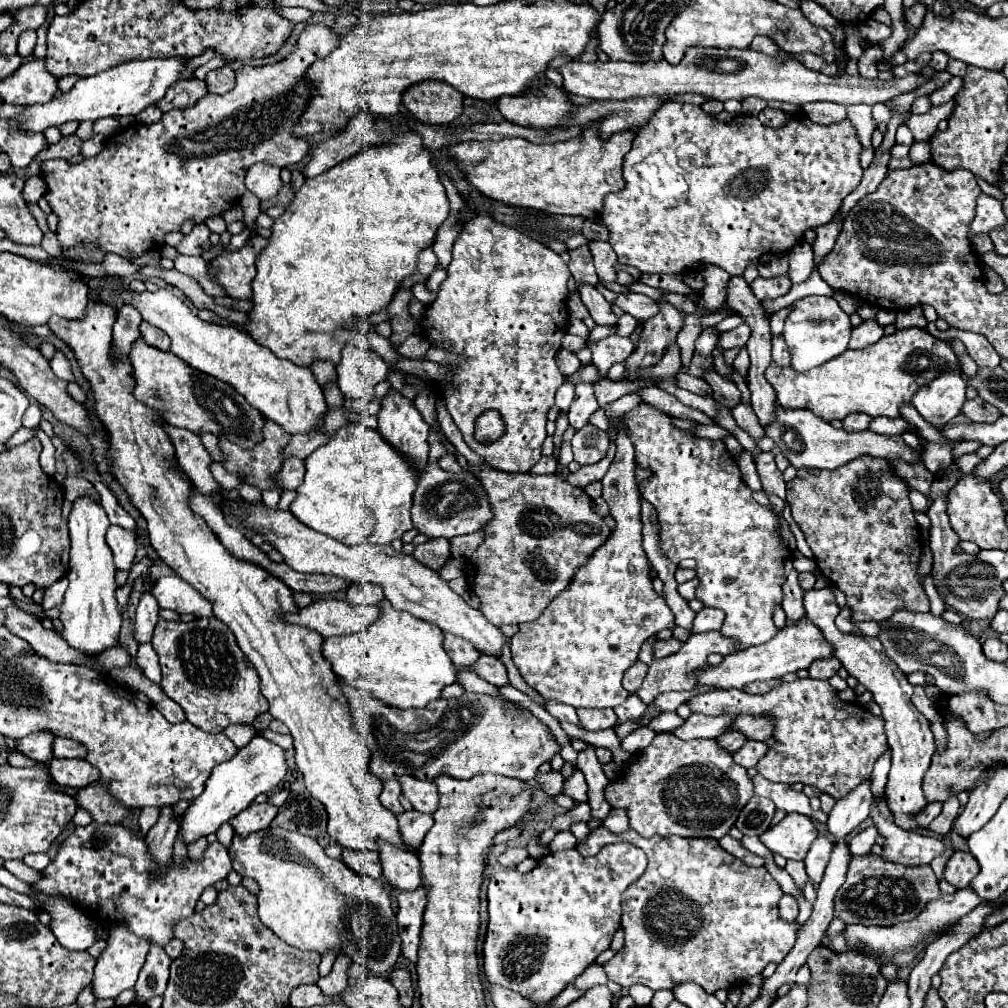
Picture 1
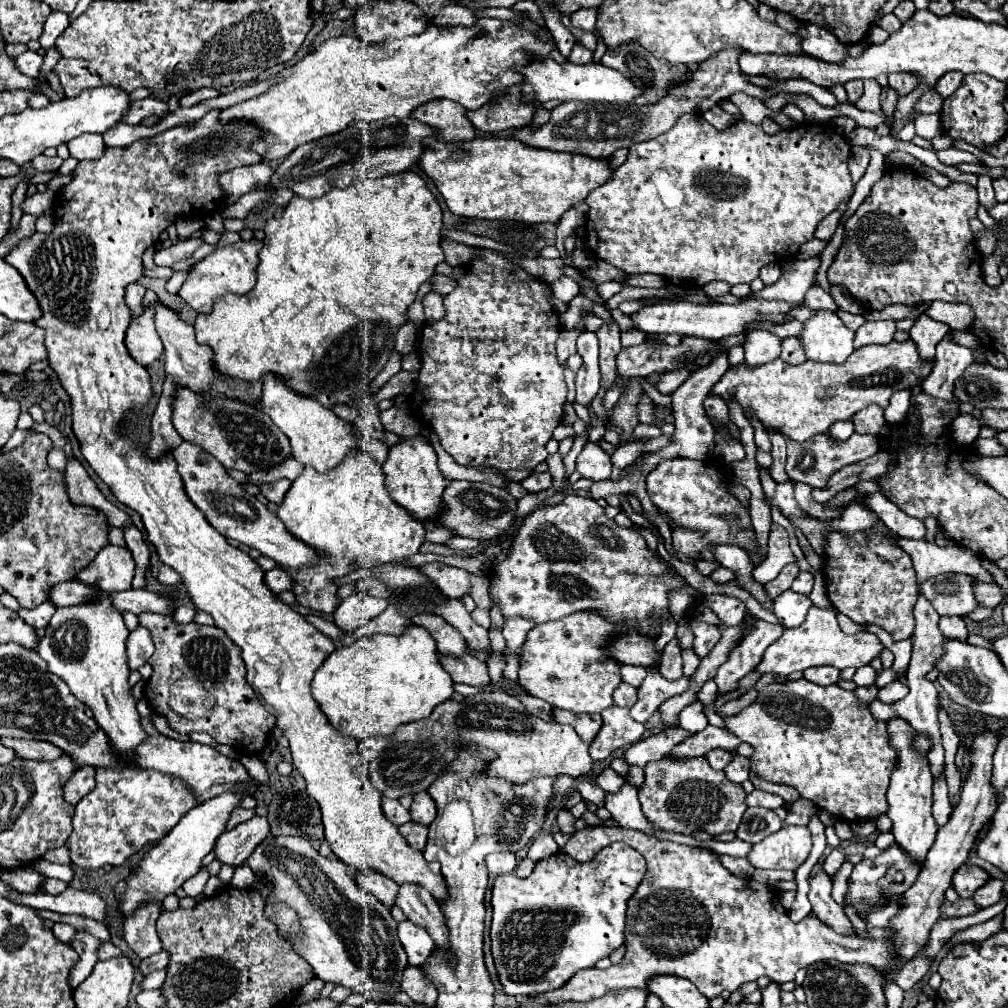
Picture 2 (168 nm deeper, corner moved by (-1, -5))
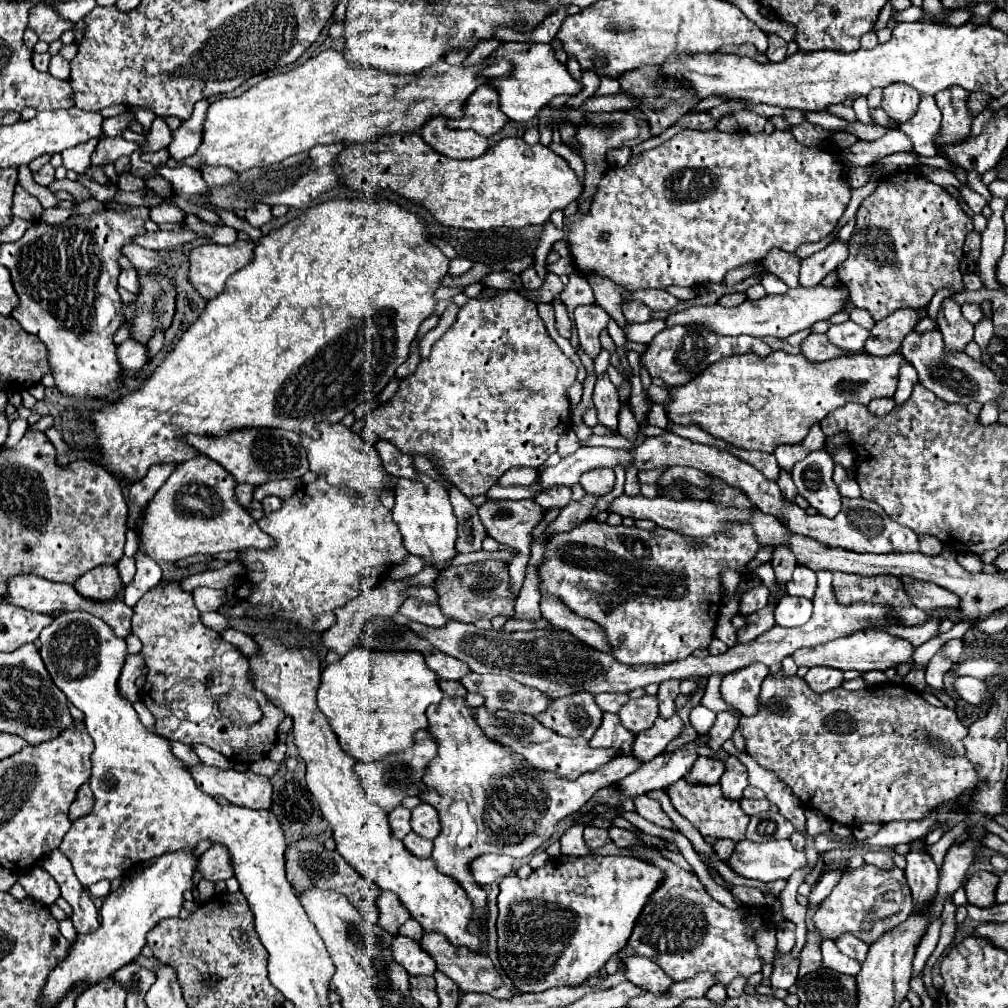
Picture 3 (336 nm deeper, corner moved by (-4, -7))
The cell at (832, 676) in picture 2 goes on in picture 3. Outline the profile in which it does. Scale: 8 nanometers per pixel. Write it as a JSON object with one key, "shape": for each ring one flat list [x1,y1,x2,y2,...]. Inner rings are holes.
{"shape":[[816,666,812,670,808,670,808,674,804,676,804,680,808,682,808,686,814,690,814,692,828,692,832,688,838,688,842,684,842,672,840,670,832,670,832,668,822,668,822,666]]}

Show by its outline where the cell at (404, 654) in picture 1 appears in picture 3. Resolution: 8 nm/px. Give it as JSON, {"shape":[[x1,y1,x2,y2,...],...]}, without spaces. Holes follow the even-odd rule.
{"shape":[[354,646,336,664,324,668,318,688,318,708,328,718,342,750,368,762,410,748,414,732,428,726,426,708,442,698,438,674,432,674,424,656,412,650,368,652]]}

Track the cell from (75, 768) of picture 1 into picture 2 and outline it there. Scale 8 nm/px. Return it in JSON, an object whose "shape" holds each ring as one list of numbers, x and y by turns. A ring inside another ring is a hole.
{"shape":[[83,766,65,784,65,788,63,788,65,790,65,800,75,806,93,788,95,788,95,768,93,766]]}

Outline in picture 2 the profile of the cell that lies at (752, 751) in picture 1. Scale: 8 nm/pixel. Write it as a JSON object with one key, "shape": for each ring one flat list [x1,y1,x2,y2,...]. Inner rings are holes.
{"shape":[[735,754,735,758,725,768,725,776,735,784,743,784,749,778,749,758]]}

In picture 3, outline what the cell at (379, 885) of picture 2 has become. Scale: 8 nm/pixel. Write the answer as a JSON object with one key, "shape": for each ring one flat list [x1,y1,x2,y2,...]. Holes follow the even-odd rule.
{"shape":[[382,890,380,900,376,904,378,904,378,910,380,910,378,922,390,934,396,934,398,928,410,918,410,914,404,910,404,906,400,906,400,898,396,898,396,894,388,894,386,890]]}

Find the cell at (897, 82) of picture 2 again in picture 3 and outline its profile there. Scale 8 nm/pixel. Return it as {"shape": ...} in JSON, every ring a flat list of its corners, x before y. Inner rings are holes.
{"shape":[[892,84,884,88,884,100,882,108,888,112,890,118,898,122,906,122,914,116,920,102,920,94,912,90,912,86,904,84]]}

